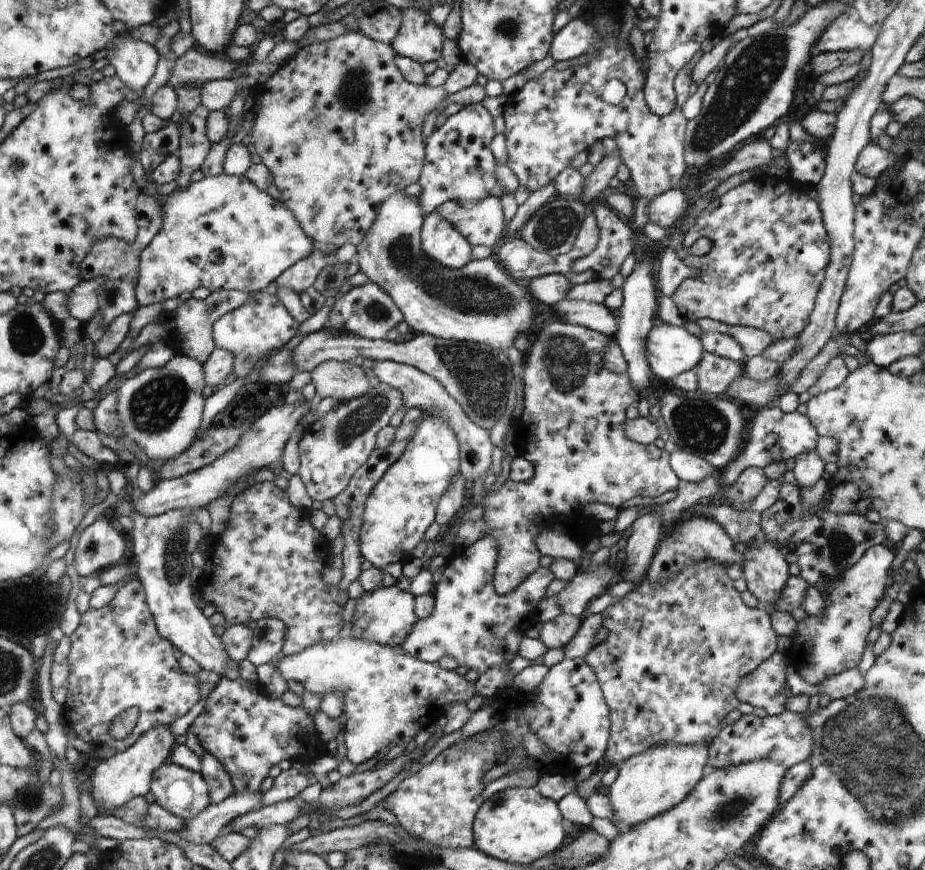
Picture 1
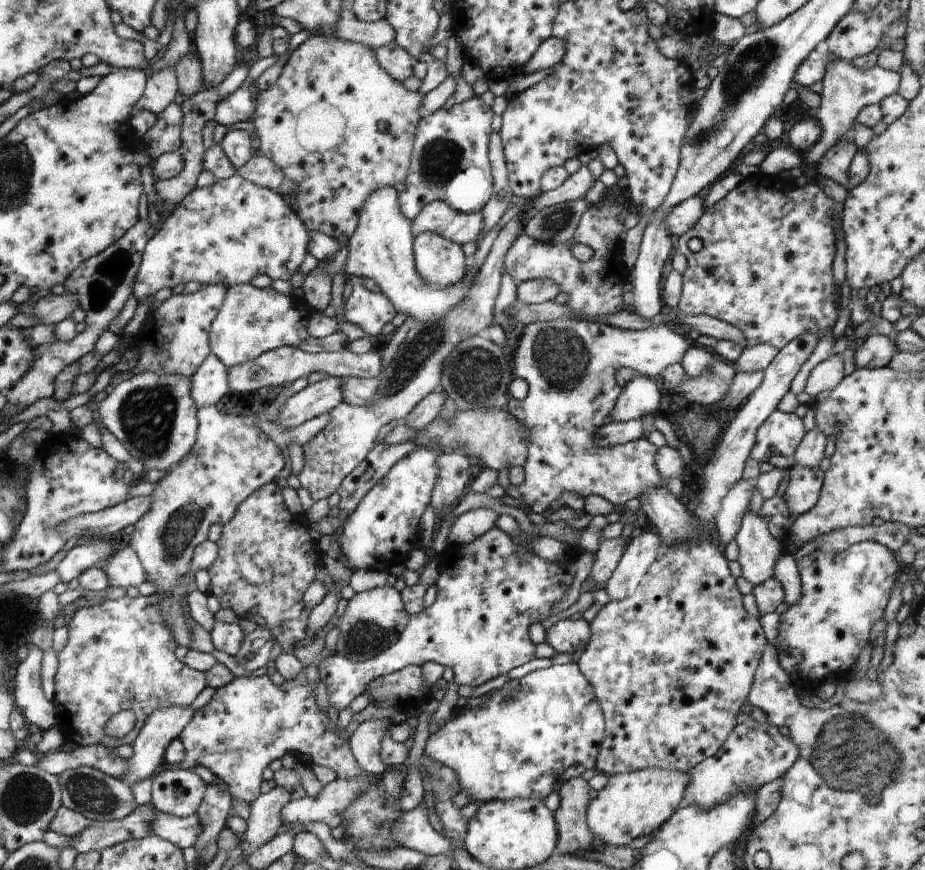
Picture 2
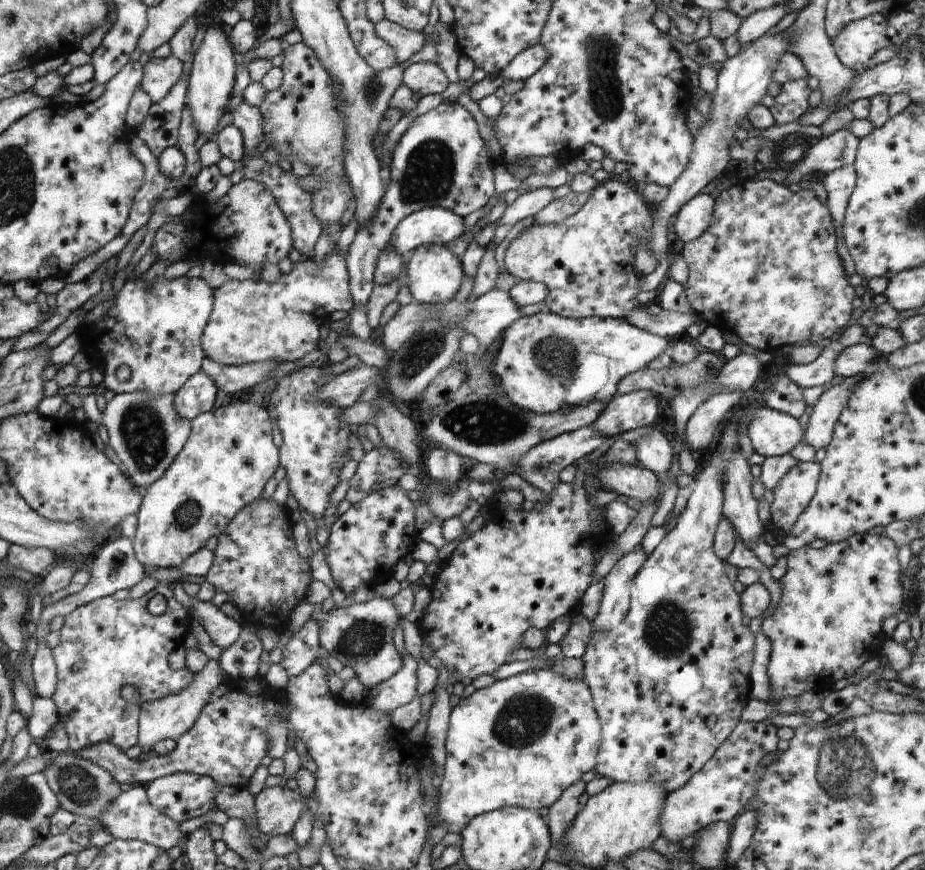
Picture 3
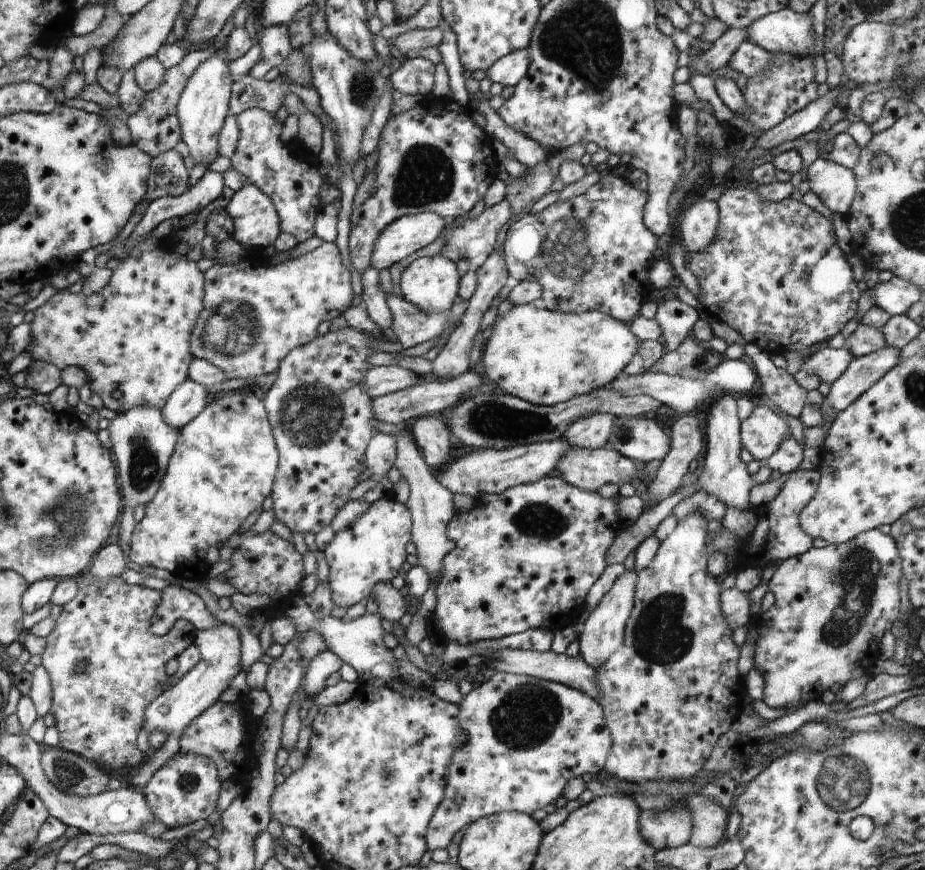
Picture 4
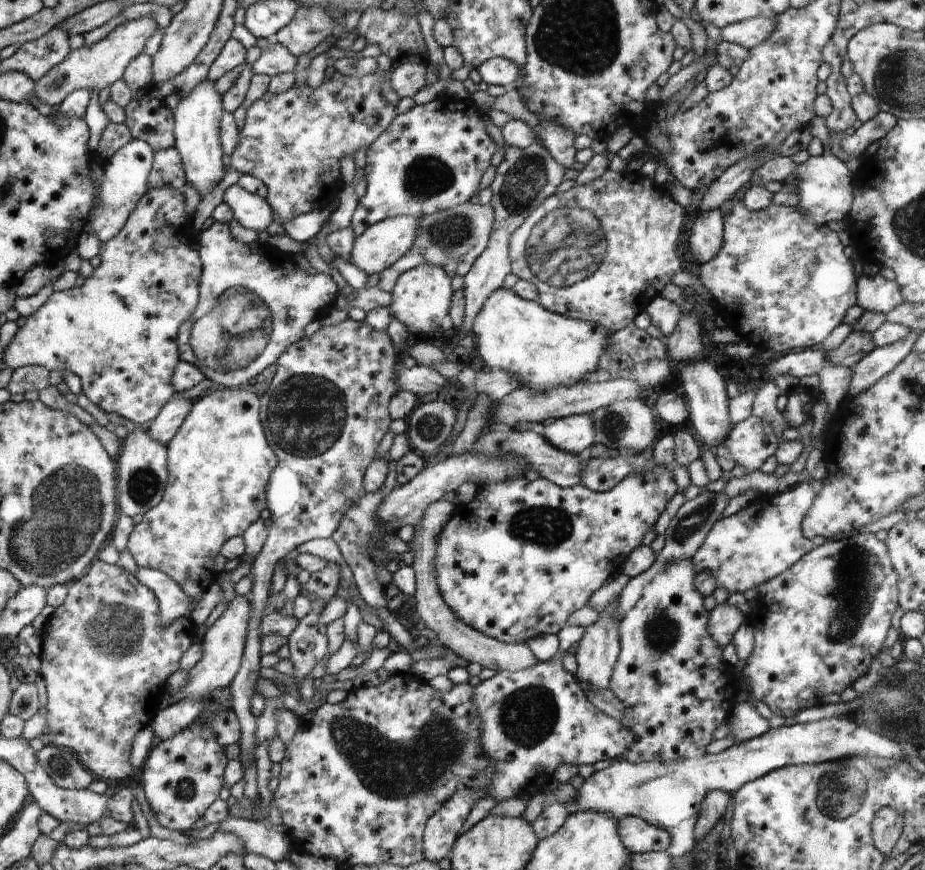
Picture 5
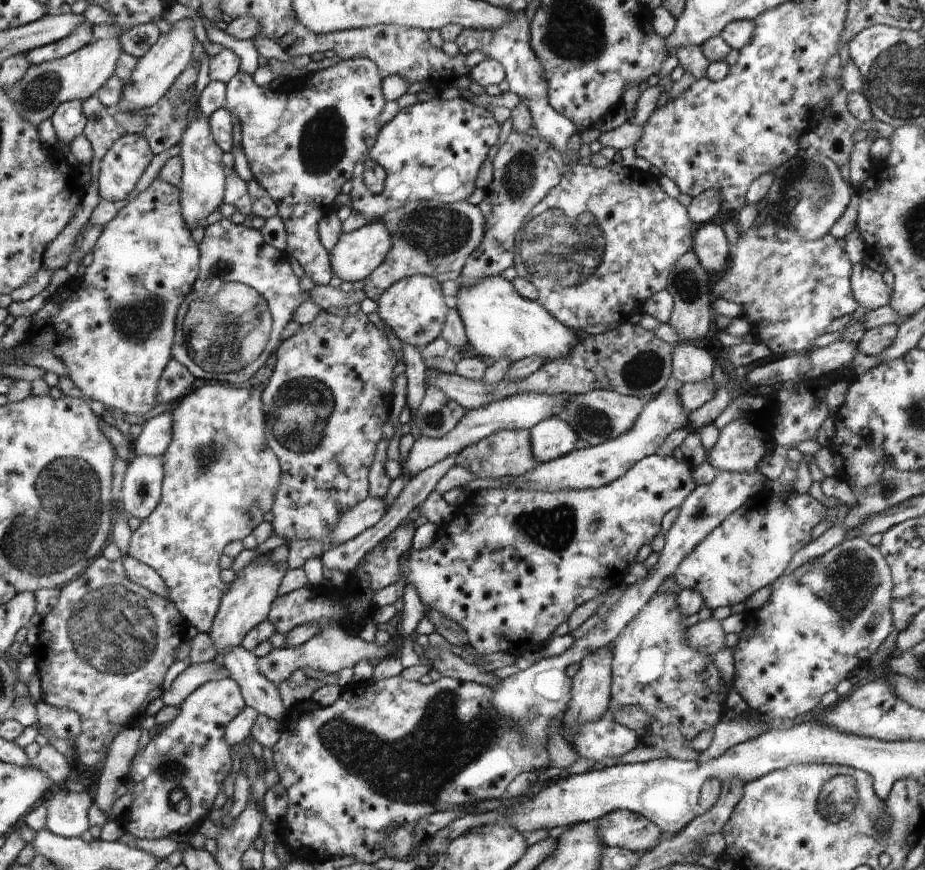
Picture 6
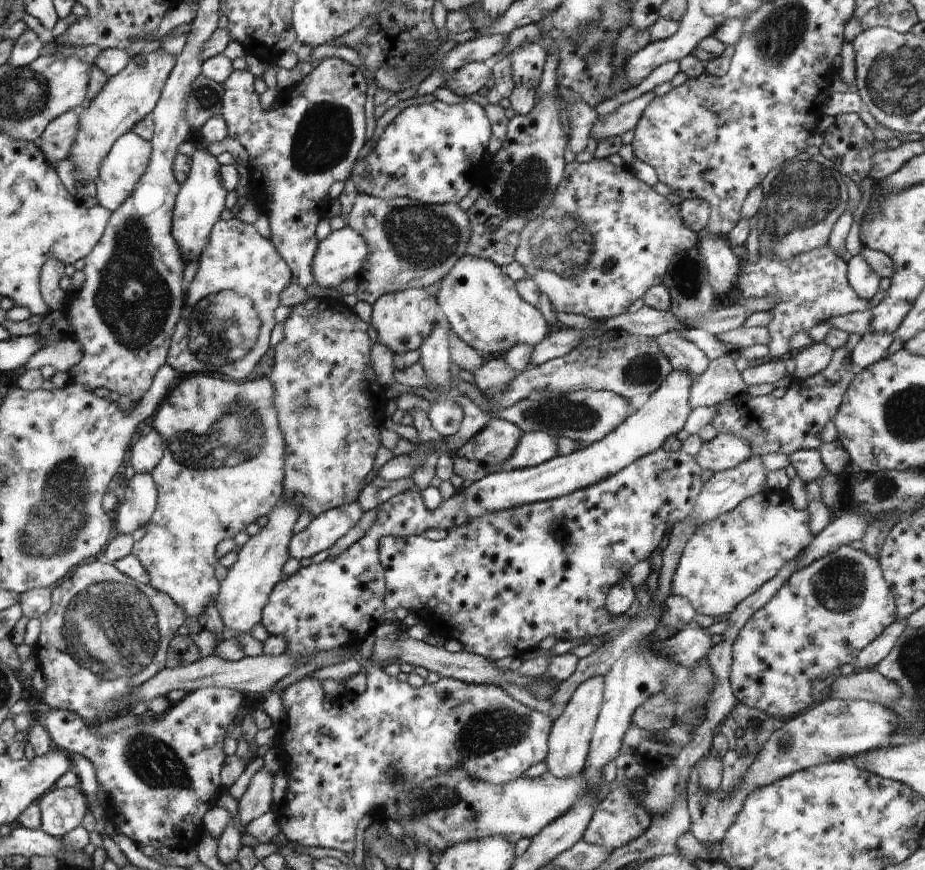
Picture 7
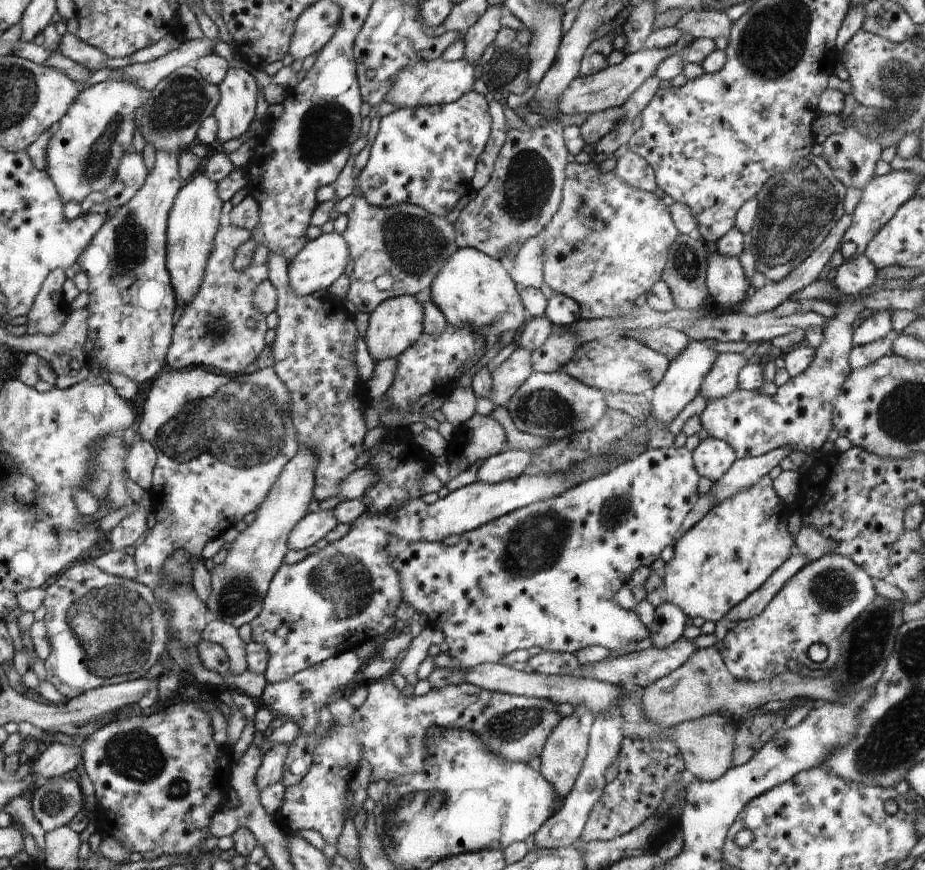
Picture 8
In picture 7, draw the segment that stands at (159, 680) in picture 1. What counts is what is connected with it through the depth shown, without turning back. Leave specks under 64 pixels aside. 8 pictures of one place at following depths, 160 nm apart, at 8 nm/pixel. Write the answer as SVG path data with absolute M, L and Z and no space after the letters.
M94 560L94 562L90 562L90 564L82 564L81 567L74 572L74 576L62 580L62 584L58 584L58 588L53 589L52 606L46 614L42 614L40 622L42 623L42 630L38 643L34 647L38 670L42 672L46 681L44 693L39 696L40 702L49 708L65 709L77 713L78 716L90 726L90 720L92 720L92 722L106 720L106 718L112 716L118 708L129 708L130 696L134 696L134 692L136 692L142 684L148 683L150 679L158 675L158 672L165 670L164 666L166 666L166 654L168 646L170 646L170 640L177 635L176 632L178 628L187 623L187 619L184 610L172 597L167 596L164 592L159 592L157 589L154 589L152 585L142 585L140 581L126 577L124 573L120 573L116 566L112 564Z

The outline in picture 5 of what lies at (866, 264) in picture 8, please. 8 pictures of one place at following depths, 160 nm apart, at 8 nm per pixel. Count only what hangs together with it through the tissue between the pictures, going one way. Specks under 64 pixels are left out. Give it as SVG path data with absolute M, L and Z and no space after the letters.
M862 275L857 278L857 305L865 311L887 313L902 304L901 288L896 281L884 279L881 275Z

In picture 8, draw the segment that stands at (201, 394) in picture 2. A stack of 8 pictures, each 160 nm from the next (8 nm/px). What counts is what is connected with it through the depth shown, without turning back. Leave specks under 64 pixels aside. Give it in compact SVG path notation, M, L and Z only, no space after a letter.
M134 439L128 445L124 460L127 477L144 490L153 487L153 472L156 470L156 450L146 440Z

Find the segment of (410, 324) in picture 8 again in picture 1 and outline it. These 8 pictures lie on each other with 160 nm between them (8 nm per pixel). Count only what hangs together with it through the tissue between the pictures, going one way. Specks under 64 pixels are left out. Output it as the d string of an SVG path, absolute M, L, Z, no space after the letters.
M438 210L424 216L421 235L424 252L449 269L461 269L468 264L472 245Z

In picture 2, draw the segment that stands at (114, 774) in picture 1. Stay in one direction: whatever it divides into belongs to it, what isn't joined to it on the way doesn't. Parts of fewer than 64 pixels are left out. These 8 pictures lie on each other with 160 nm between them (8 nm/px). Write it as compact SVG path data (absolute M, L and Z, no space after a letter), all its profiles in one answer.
M178 705L162 707L154 711L148 717L150 724L146 724L146 728L142 728L142 736L138 736L136 742L132 743L134 752L132 757L127 759L127 769L120 780L126 781L132 786L144 778L152 778L154 774L157 774L164 764L165 752L169 744L180 738L181 732L188 726L193 714L194 711L191 706L181 707Z

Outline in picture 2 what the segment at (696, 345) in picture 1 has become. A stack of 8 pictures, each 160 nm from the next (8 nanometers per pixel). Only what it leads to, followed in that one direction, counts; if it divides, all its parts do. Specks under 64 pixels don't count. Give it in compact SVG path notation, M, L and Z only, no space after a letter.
M557 318L549 321L536 321L535 323L527 324L523 328L521 338L518 341L518 346L513 349L511 355L511 360L513 362L513 375L517 378L522 378L528 383L529 391L523 400L515 400L510 397L507 400L507 411L514 415L527 429L530 429L529 443L527 446L527 462L523 466L525 470L525 481L520 486L513 486L506 491L506 494L512 496L512 498L517 498L521 502L525 502L530 506L529 508L537 513L542 513L544 510L550 508L554 502L557 502L561 498L563 492L573 492L580 495L582 498L586 498L590 494L596 494L596 496L602 496L606 498L613 505L619 505L624 507L624 504L632 498L638 498L640 495L644 495L650 487L657 487L658 485L665 485L664 480L662 480L659 472L657 471L655 465L655 456L657 453L657 448L645 439L642 438L630 441L621 445L608 445L604 446L600 444L600 428L604 426L608 414L612 414L613 408L617 404L618 398L621 396L621 390L623 389L621 385L617 383L615 379L615 374L618 369L621 368L632 368L632 370L638 370L644 377L648 376L658 376L664 372L666 367L673 365L674 363L680 363L682 357L685 355L686 350L688 350L688 342L686 342L686 336L672 332L670 328L665 325L658 325L657 327L645 328L641 331L631 331L626 329L621 329L615 326L607 325L600 320L586 320L586 319L567 319L567 318Z

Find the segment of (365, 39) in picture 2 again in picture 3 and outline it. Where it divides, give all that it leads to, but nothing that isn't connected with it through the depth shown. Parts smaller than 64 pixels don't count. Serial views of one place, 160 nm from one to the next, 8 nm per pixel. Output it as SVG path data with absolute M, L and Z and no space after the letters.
M386 18L375 24L375 31L395 50L398 63L408 60L426 46L426 35L423 32L408 30Z

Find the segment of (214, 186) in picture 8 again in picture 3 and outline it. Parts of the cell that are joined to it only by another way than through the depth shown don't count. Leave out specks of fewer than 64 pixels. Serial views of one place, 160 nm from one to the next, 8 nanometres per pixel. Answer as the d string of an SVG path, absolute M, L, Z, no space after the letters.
M207 28L198 51L195 52L193 65L187 78L187 107L189 108L197 133L208 139L216 137L216 127L225 114L228 98L234 88L234 52L222 30Z

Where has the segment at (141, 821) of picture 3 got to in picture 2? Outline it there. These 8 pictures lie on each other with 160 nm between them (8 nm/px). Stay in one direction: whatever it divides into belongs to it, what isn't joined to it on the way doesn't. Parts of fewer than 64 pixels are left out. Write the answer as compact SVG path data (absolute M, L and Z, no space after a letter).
M155 809L149 829L150 835L170 841L178 845L178 848L188 848L200 838L201 818L196 814L189 817L177 817Z

